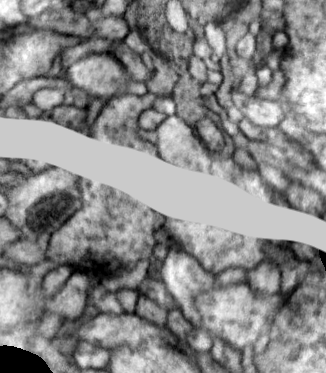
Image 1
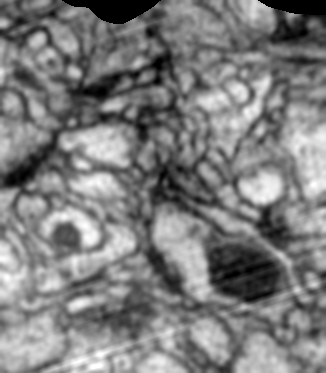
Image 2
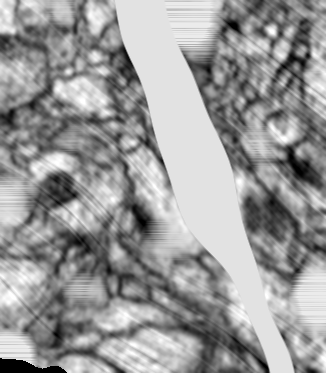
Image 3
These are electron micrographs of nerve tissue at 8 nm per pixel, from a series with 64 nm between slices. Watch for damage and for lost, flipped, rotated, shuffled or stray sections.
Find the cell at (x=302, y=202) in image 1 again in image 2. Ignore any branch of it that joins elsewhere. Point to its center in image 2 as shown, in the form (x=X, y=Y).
(x=314, y=281)

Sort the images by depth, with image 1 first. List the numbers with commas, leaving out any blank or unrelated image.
1, 3, 2

